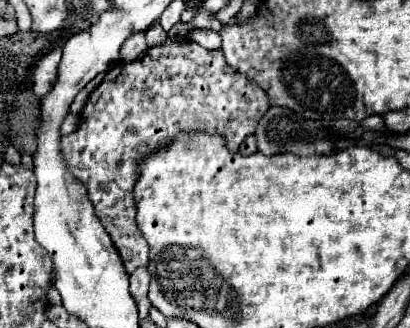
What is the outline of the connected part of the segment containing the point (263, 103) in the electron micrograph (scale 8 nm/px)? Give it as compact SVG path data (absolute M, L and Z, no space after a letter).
M167 39L165 43L151 47L147 55L143 55L139 61L119 63L105 73L103 83L89 95L81 111L79 129L67 137L61 137L61 155L67 163L67 169L87 187L95 213L103 223L105 231L111 235L127 273L131 273L131 269L135 267L145 267L149 261L149 245L135 223L133 185L139 177L137 161L161 143L173 139L179 131L195 129L223 133L229 141L229 147L239 149L243 139L255 133L261 117L269 111L269 107L271 105L267 93L257 83L231 69L221 49L209 51L189 39Z

